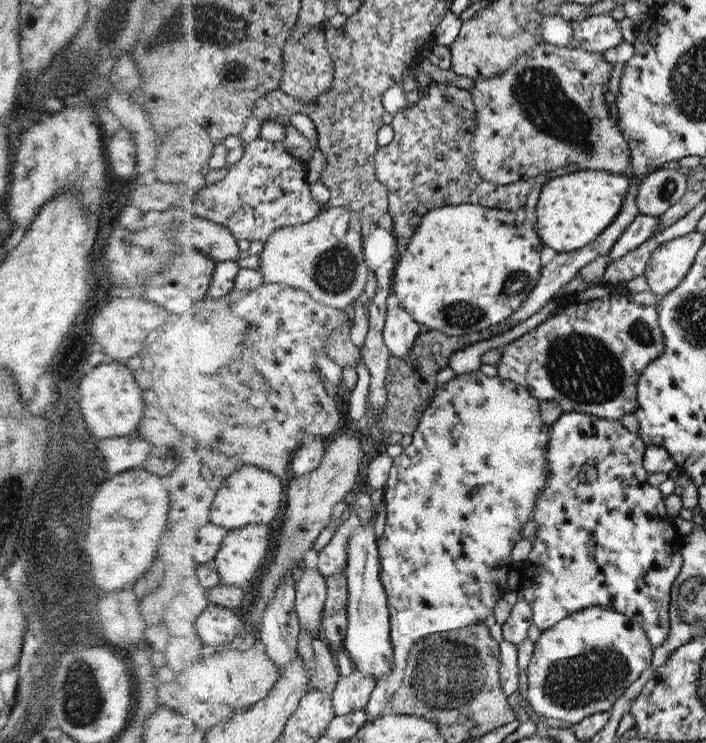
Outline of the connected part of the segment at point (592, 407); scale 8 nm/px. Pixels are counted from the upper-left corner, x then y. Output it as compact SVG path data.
M617 286L590 287L576 292L576 300L570 306L562 307L562 311L519 338L517 343L510 342L504 346L496 366L497 375L524 385L540 401L556 401L566 413L576 411L618 421L637 410L640 375L663 354L666 345L657 303L637 304L628 290Z

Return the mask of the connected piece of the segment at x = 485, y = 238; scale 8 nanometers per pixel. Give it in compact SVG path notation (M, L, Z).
M460 204L427 214L420 232L410 243L408 254L402 255L397 266L394 293L400 298L400 304L412 312L425 329L452 337L462 338L511 318L537 285L542 268L540 254L544 246L522 208L524 205L509 211Z

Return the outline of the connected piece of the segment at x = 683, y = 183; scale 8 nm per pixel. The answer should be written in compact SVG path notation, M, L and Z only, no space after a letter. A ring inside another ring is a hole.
M657 168L637 184L639 214L658 216L679 203L687 192L687 176L676 169Z

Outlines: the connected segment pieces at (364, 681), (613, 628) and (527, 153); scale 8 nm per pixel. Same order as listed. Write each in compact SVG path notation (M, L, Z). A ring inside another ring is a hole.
M354 666L350 676L340 679L333 694L337 716L367 708L378 684L376 677L364 675L359 666Z
M589 607L562 619L554 627L543 630L534 645L528 664L528 689L524 698L533 711L548 718L558 718L569 725L599 712L610 711L612 704L638 680L652 662L652 644L639 621L625 617L609 607Z
M539 42L533 50L526 52L510 70L500 73L490 79L476 80L472 92L474 96L477 115L476 115L476 164L480 164L480 172L484 172L484 178L494 182L494 184L507 185L520 180L528 180L535 178L539 174L562 168L569 164L577 164L578 170L595 170L616 173L620 175L628 175L631 166L631 149L628 146L624 134L620 131L618 120L610 116L609 109L606 108L605 98L609 92L608 86L612 77L612 71L615 64L605 60L605 57L600 53L588 52L581 48L570 46L554 45L546 42Z

